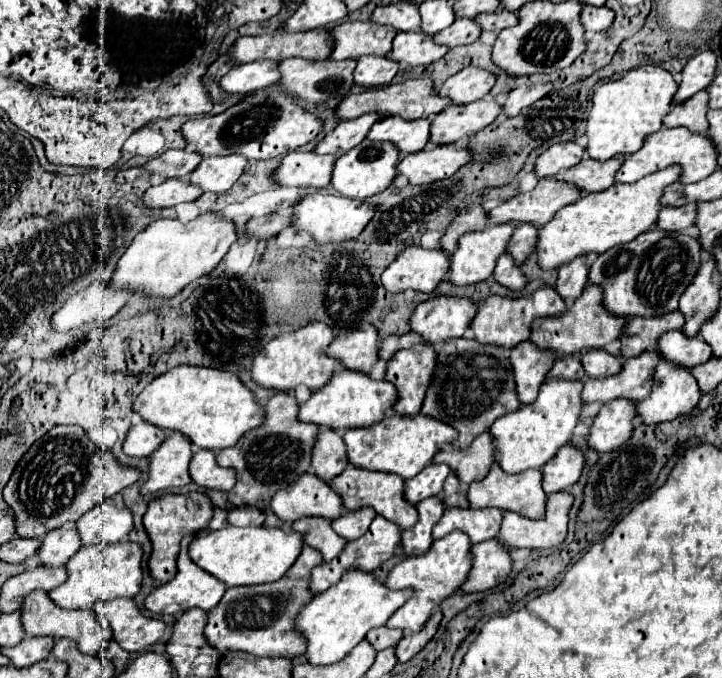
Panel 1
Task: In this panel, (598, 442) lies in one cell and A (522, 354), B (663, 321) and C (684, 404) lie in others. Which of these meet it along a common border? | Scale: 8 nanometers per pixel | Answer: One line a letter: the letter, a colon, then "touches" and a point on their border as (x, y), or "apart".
A: apart
B: apart
C: touches (636, 410)

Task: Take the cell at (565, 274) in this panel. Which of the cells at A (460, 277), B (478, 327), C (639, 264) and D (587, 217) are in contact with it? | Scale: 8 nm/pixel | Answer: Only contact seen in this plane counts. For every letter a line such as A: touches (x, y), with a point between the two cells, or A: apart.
A: apart
B: touches (561, 295)
C: touches (587, 276)
D: touches (572, 260)

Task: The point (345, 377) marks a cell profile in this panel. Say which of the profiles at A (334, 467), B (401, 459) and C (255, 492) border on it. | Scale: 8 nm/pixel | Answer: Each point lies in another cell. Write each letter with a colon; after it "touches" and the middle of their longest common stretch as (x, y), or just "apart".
A: touches (331, 429)
B: touches (369, 426)
C: touches (304, 421)

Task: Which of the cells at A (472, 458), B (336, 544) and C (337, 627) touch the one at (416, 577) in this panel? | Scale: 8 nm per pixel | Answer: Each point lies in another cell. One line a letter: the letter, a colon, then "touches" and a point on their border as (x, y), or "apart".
A: apart
B: apart
C: touches (403, 603)

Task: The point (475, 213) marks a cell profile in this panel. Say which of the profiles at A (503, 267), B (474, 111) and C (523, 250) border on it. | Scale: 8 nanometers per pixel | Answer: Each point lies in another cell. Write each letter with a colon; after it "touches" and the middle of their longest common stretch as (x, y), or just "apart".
A: apart
B: apart
C: apart

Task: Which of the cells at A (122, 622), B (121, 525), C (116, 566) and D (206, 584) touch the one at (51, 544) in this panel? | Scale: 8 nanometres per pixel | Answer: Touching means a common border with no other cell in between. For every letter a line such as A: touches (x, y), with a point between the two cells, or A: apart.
A: apart
B: touches (78, 533)
C: touches (73, 555)
D: apart

